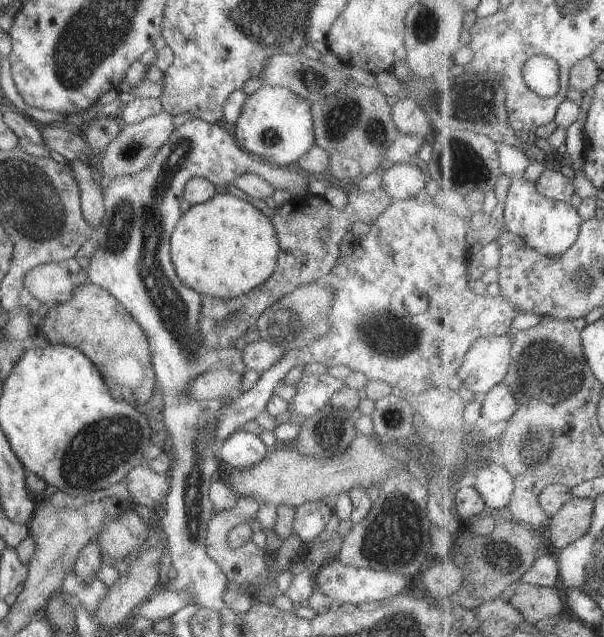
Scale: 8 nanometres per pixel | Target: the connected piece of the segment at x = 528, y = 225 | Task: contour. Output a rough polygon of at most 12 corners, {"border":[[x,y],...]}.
{"border":[[502,143],[512,177],[505,231],[544,257],[558,257],[581,235],[584,219],[569,202],[542,195],[524,177],[533,162]]}

